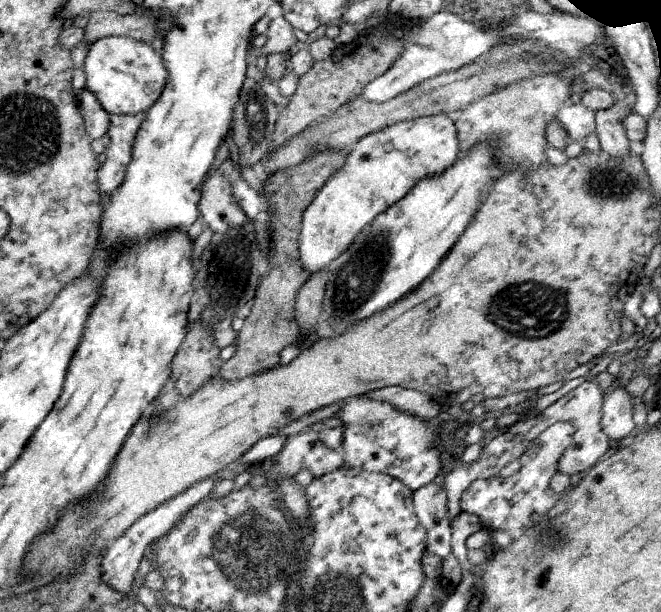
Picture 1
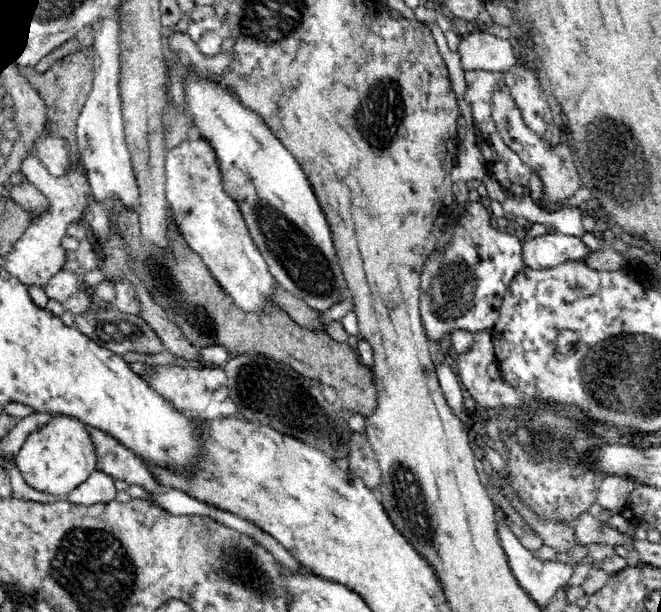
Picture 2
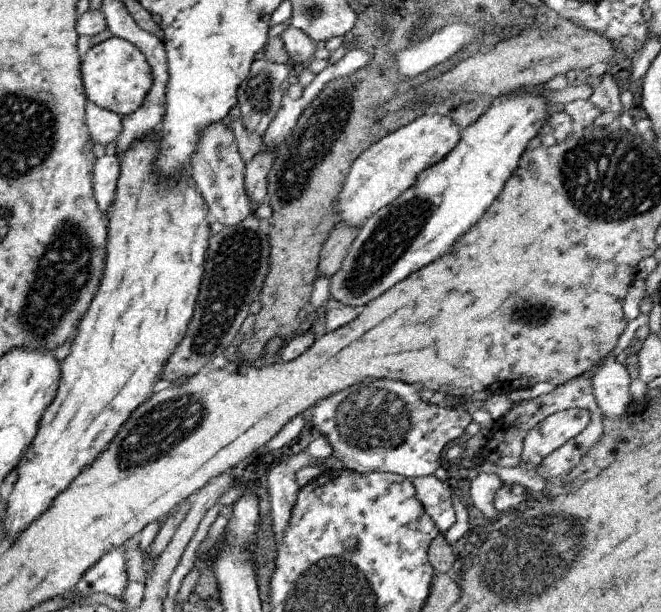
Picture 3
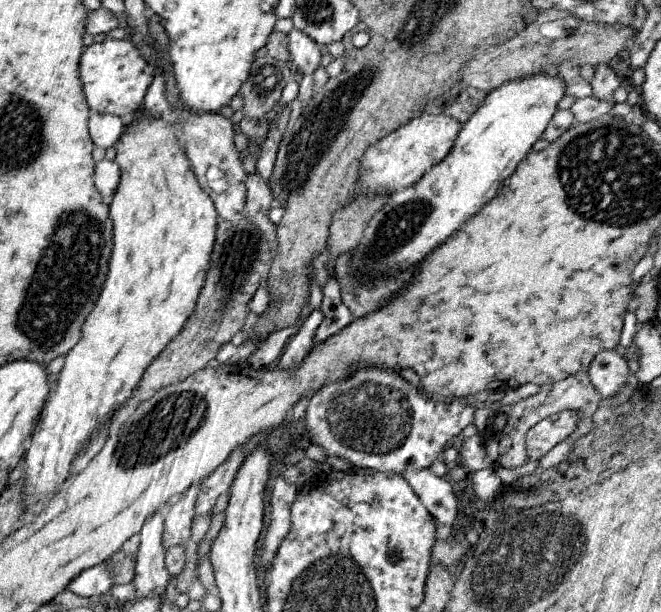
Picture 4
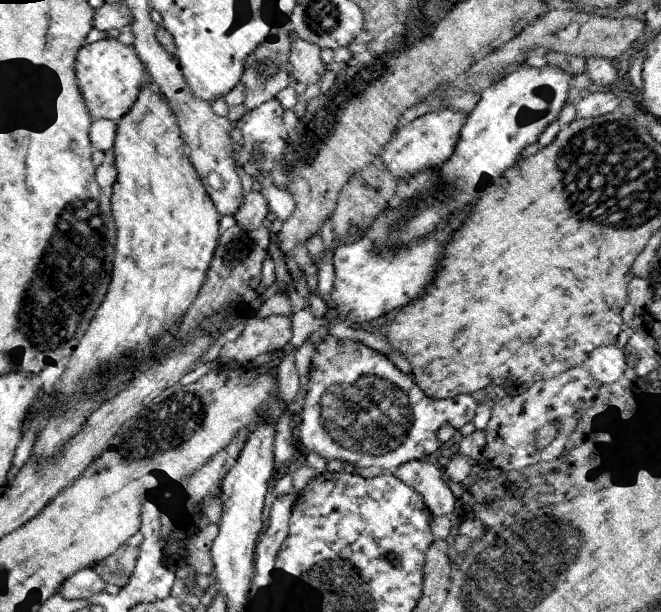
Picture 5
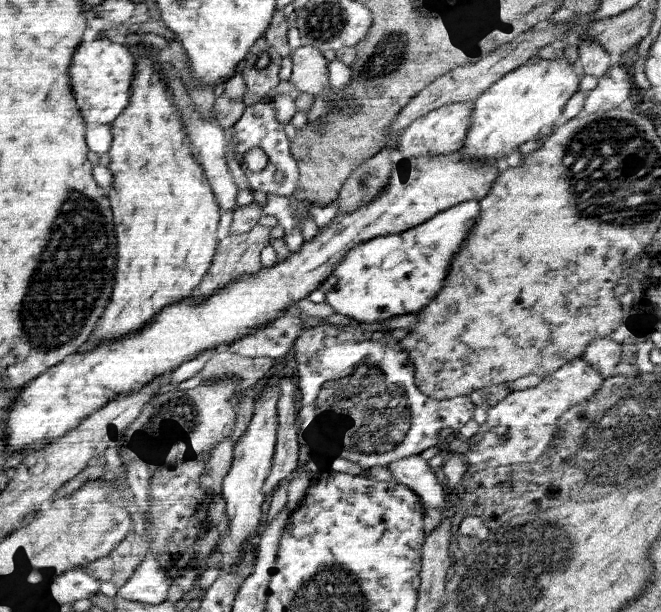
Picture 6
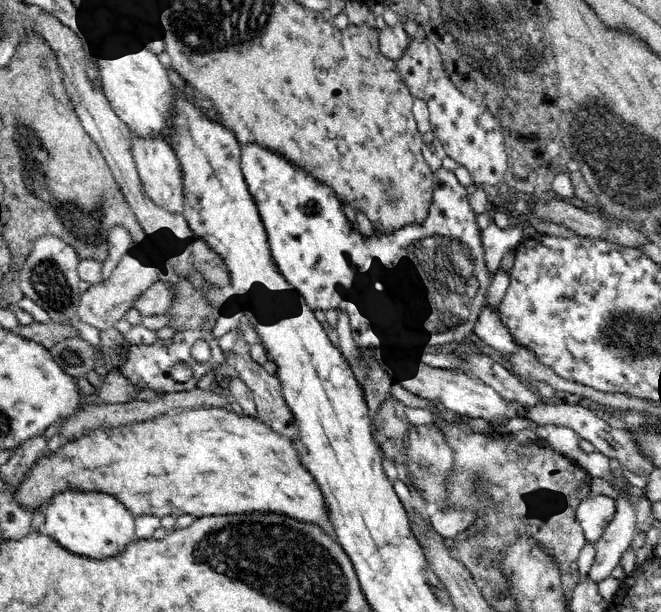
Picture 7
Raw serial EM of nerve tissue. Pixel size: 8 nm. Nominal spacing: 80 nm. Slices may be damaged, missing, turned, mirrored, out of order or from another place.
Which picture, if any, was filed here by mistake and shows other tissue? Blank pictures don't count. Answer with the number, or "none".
none

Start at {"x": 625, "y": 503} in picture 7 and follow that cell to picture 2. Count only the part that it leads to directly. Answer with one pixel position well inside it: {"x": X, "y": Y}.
{"x": 614, "y": 491}

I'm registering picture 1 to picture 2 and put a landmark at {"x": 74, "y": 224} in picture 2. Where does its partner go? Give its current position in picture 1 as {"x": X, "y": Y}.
{"x": 351, "y": 37}

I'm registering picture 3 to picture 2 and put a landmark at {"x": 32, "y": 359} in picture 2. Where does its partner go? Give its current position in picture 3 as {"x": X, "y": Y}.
{"x": 210, "y": 28}

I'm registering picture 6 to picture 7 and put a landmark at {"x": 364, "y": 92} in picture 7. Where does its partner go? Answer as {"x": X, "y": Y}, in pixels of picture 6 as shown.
{"x": 547, "y": 320}

